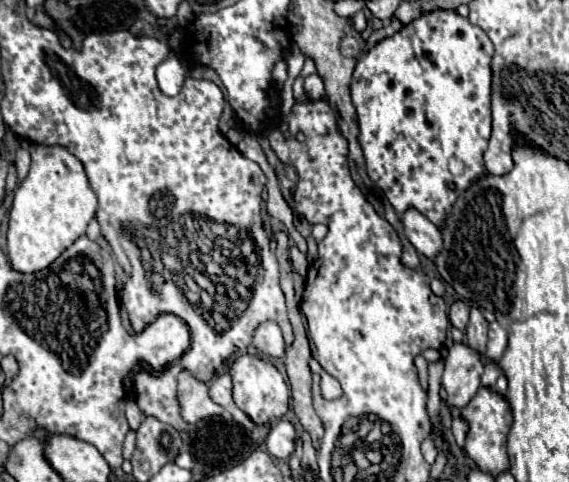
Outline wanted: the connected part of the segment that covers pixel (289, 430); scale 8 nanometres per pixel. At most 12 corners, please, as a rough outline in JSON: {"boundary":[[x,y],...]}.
{"boundary":[[281,420],[271,428],[265,446],[271,456],[293,454],[293,424]]}

